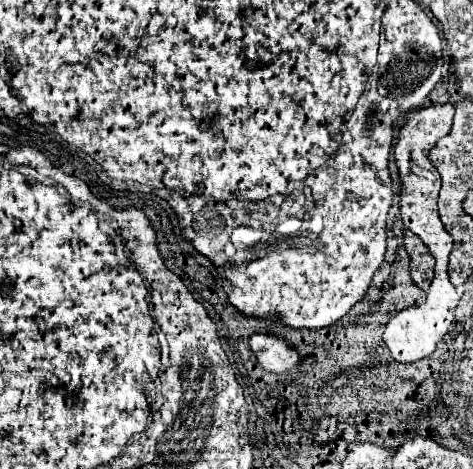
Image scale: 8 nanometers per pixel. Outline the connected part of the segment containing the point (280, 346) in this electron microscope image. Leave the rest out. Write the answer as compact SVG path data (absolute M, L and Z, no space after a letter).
M252 335L250 347L258 357L258 363L262 369L272 373L284 373L294 367L298 367L304 359L298 355L296 349L292 349L282 337L274 335Z

